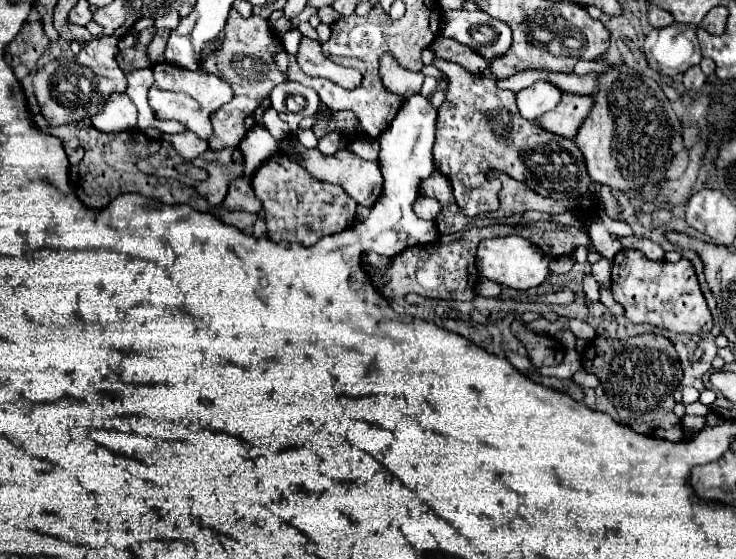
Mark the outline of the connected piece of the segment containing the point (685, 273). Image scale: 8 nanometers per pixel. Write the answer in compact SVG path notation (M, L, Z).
M620 250L612 264L612 294L614 300L624 308L624 316L628 320L682 334L712 330L712 314L690 260L682 258L676 264L668 260L654 262L638 250Z

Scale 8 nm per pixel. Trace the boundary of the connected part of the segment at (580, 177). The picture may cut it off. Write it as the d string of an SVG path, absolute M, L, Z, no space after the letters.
M434 60L434 66L438 66L438 70L442 70L450 80L450 90L446 92L446 100L438 110L438 120L436 120L434 164L452 182L456 202L466 216L476 216L486 212L486 174L490 170L500 170L516 180L522 180L530 188L534 188L540 196L554 198L554 200L570 200L588 194L590 176L586 172L584 158L578 146L574 144L574 140L560 138L548 130L540 130L540 126L536 126L534 120L524 120L516 106L516 94L512 90L496 88L494 80L476 76L454 62Z

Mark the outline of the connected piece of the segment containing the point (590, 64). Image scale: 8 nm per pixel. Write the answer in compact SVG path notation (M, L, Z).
M578 60L576 63L576 68L574 72L576 74L588 74L588 72L596 72L598 74L606 71L609 65L605 64L603 61L583 61Z

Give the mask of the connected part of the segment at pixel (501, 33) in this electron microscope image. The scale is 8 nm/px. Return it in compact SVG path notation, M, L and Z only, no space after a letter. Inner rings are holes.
M448 10L442 14L440 32L460 44L470 46L488 62L508 52L512 30L506 22L488 16L482 10Z

